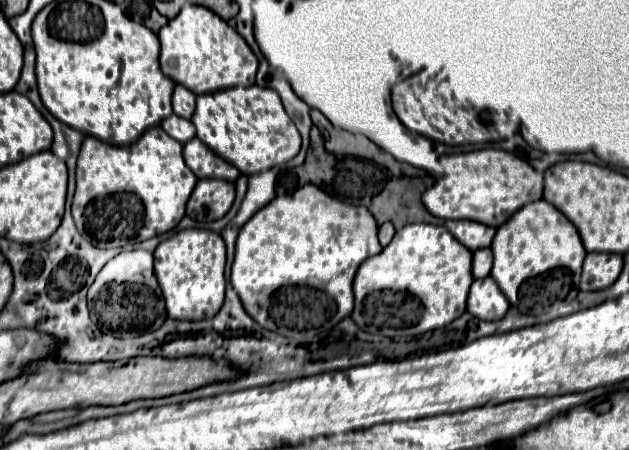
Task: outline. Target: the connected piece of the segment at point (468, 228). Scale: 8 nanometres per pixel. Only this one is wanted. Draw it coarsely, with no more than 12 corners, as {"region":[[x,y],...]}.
{"region":[[448,220],[446,228],[472,252],[488,248],[496,228],[472,220]]}

